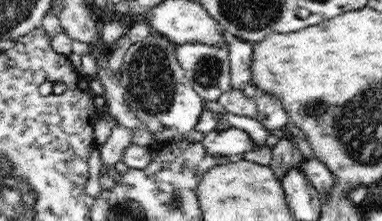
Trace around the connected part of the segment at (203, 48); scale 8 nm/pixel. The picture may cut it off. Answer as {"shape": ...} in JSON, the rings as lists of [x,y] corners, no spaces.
{"shape":[[[226,31],[221,33],[223,37],[221,44],[214,43],[182,43],[176,47],[176,56],[180,67],[184,70],[185,76],[189,79],[193,90],[201,97],[203,107],[210,101],[219,101],[220,95],[226,93],[231,88],[231,61],[228,49],[228,41],[226,37],[229,36]]]}

